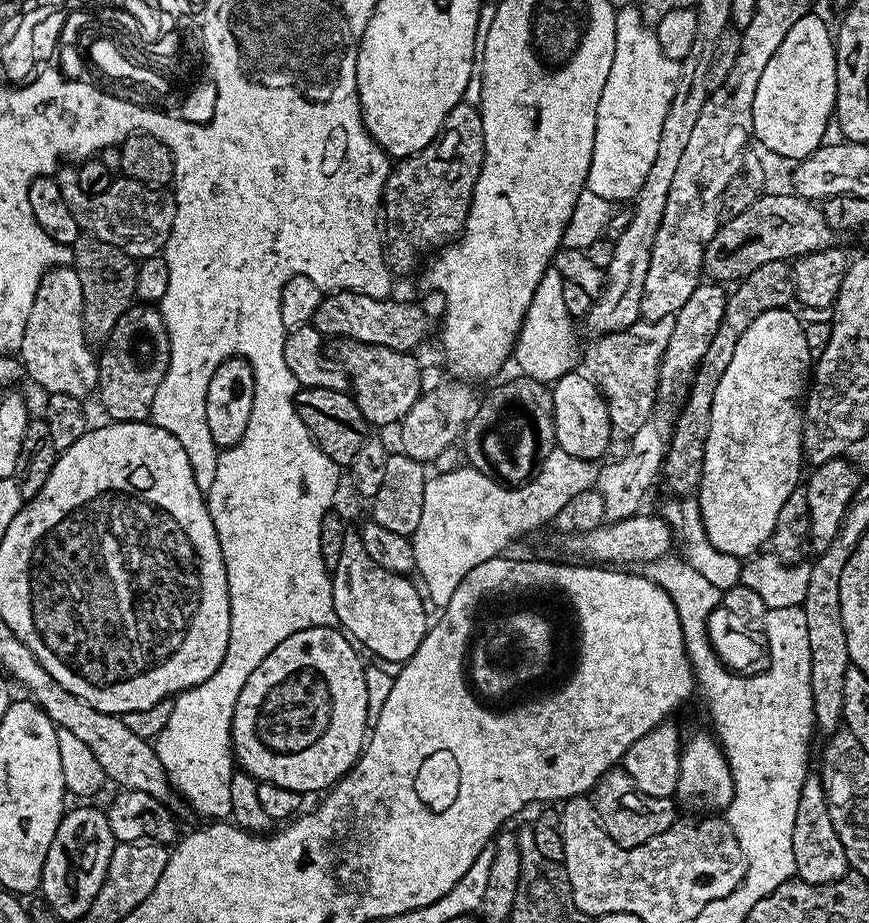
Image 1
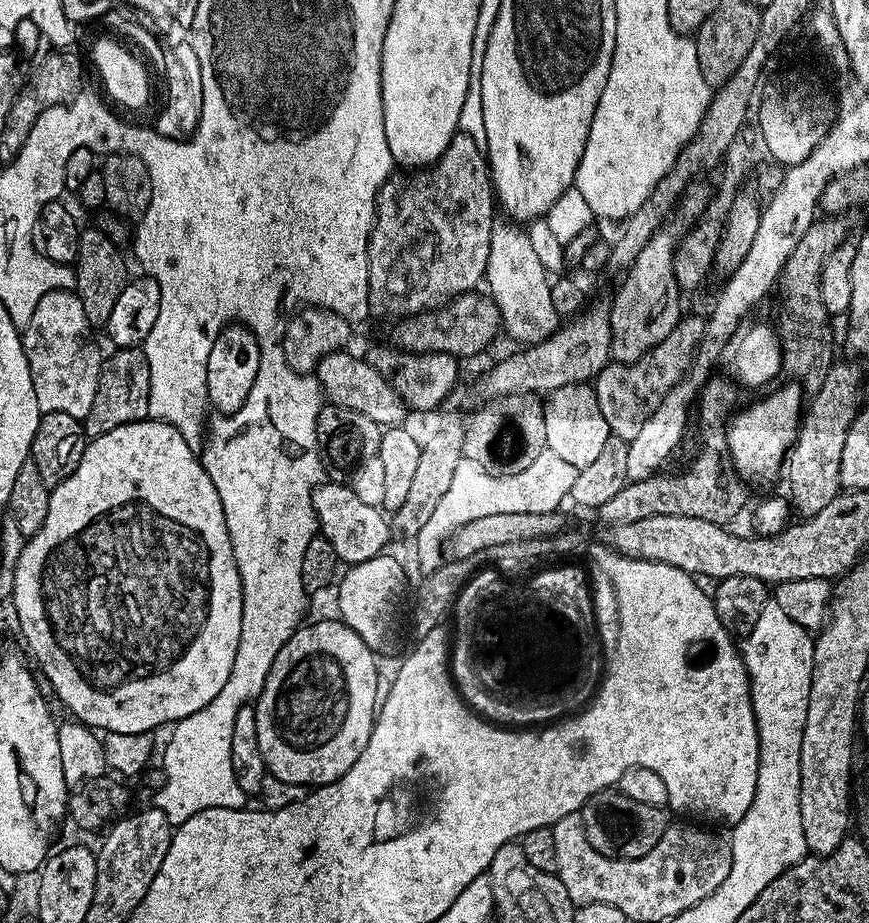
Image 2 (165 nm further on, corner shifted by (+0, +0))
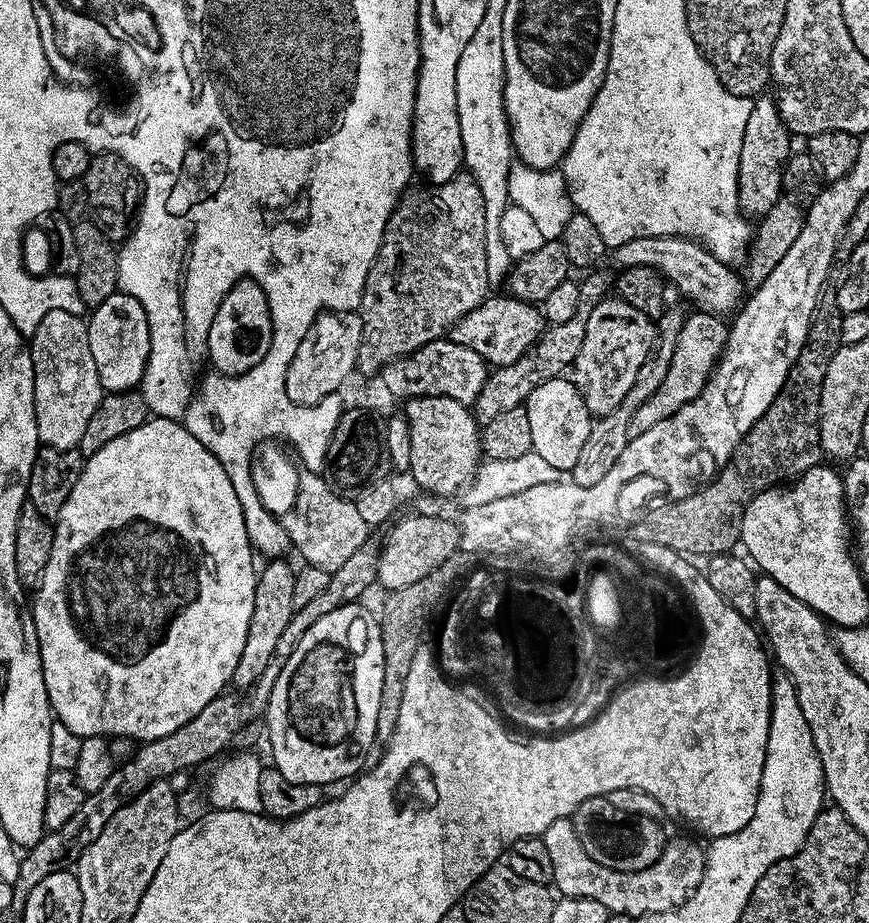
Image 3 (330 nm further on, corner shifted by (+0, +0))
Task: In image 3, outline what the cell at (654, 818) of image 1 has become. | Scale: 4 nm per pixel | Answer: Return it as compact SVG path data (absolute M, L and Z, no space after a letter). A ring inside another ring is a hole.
M607 796L586 798L586 802L576 808L570 819L578 834L578 842L582 842L582 850L586 850L594 862L610 866L610 870L646 870L646 866L654 866L654 862L658 862L666 843L666 835L660 829L660 820L626 814L623 810L610 806Z

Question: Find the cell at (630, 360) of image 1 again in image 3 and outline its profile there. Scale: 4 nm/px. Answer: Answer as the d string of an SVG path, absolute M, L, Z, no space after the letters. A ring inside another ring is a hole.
M701 310L685 315L682 334L678 334L678 346L674 346L674 358L670 362L670 371L666 373L662 386L642 406L636 408L634 418L630 422L629 437L646 434L650 426L658 426L662 418L670 418L686 402L698 398L698 394L708 384L717 360L724 352L724 343L728 340L729 325L721 317Z

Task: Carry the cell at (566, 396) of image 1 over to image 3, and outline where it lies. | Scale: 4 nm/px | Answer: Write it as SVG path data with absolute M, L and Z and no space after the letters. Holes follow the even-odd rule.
M568 378L544 381L530 393L523 407L526 418L530 418L532 451L538 453L545 462L550 462L550 466L557 468L561 474L571 473L594 423L594 417L576 385Z

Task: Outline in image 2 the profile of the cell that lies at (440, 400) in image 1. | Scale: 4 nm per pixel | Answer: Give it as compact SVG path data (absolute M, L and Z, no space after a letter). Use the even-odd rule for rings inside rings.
M607 299L591 304L589 303L586 310L581 311L575 319L565 323L542 342L527 345L523 350L516 350L520 352L512 352L505 360L498 361L476 384L481 397L547 394L562 386L589 383L603 368L608 367L612 354L612 306Z

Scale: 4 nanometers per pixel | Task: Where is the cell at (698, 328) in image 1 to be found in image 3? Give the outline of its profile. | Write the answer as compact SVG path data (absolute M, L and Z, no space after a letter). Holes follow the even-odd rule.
M764 94L753 103L746 134L742 134L742 154L738 154L738 202L749 218L763 218L782 198L782 174L794 151L794 137L788 131L771 95ZM756 216L756 217L755 217Z

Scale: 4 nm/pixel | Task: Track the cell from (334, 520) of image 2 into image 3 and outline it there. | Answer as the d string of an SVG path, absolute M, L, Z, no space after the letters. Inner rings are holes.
M301 467L296 501L282 520L288 540L296 547L301 561L331 573L347 562L354 550L370 537L370 525L362 522L355 503L339 495L343 496L321 473Z

